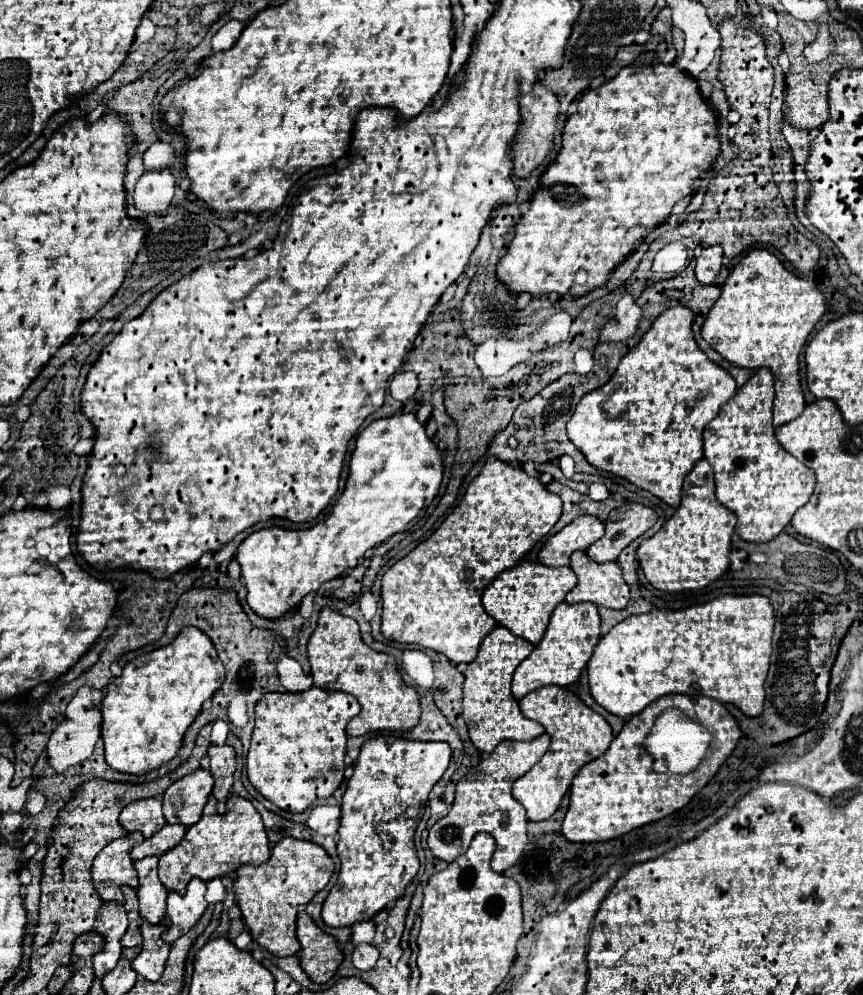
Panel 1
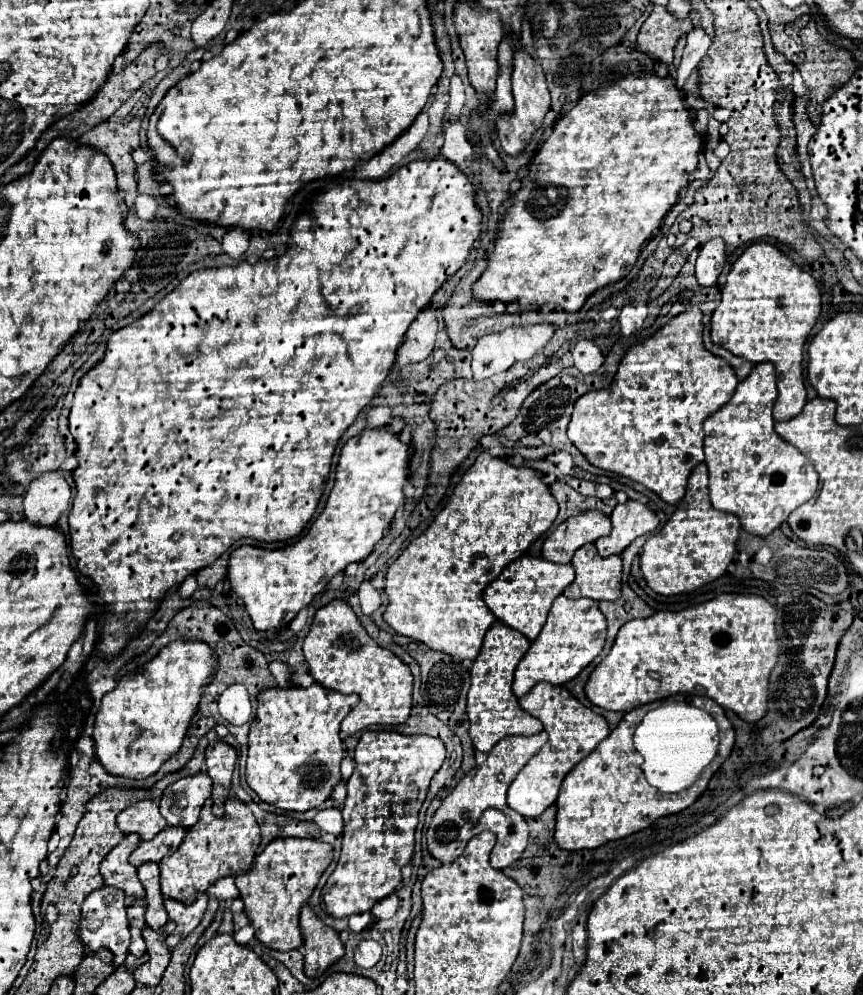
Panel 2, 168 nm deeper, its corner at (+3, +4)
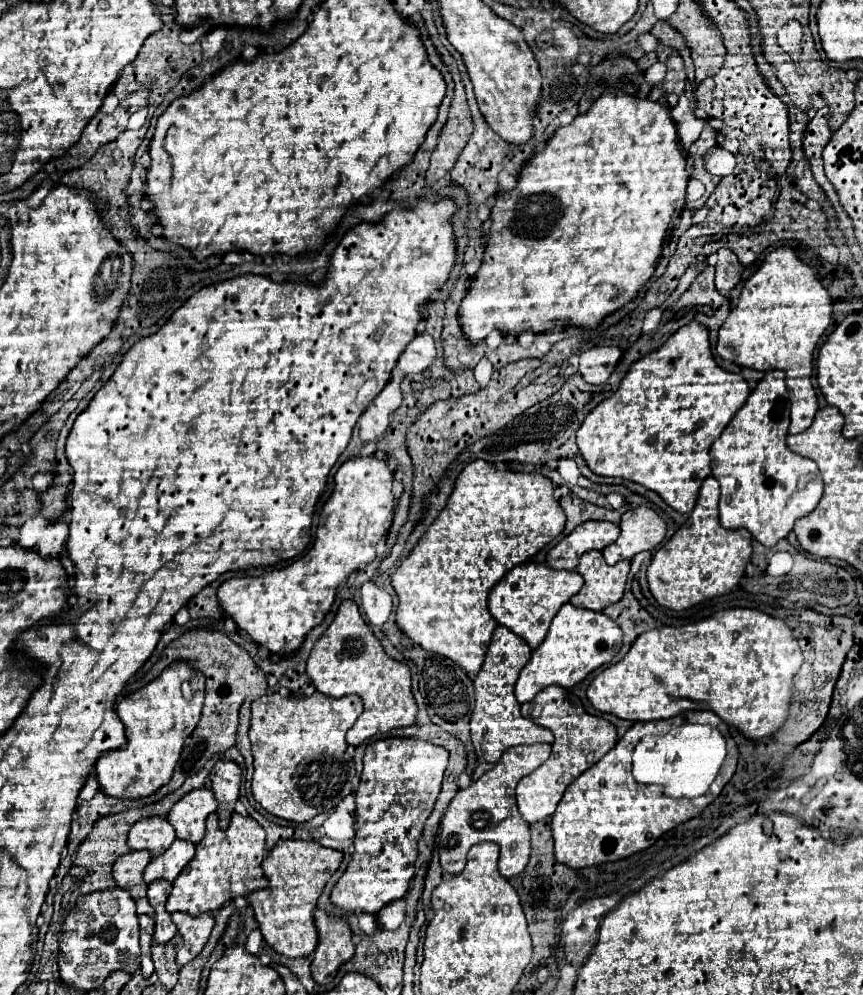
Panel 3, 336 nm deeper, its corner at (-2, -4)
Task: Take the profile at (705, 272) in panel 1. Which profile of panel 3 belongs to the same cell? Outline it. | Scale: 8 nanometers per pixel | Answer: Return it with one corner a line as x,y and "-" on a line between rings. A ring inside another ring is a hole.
723,247
717,251
717,273
715,273
715,285
717,285
717,291
721,295
729,295
729,291
741,281
741,273
743,273
743,265
739,263
737,255

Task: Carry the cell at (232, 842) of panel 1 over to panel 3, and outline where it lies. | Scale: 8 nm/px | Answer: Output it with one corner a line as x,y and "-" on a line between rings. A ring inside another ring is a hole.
233,813
227,831
217,827
217,815
207,817
207,833
197,843
197,853
191,863
173,881
173,891
167,899
167,911
183,911
193,917
221,909
235,897
247,897
253,891
269,885
263,875
261,861
265,857
265,829
253,817
241,817

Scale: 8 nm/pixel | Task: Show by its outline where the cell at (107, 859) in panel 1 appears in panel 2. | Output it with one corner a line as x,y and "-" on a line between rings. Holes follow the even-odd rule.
130,833
124,835
124,839
108,853
108,857
100,863
100,875
104,879
104,885
116,885
126,891
126,895
144,897
142,883
136,877
136,867
128,863
128,855
138,847
140,837

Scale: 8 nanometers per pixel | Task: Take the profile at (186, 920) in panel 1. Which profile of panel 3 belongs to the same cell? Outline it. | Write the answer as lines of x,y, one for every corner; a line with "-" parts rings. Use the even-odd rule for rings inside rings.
173,913
171,917
185,941
183,947
177,951
177,963
183,967
201,953
207,937
211,935
211,929
215,927
215,921
211,913
203,913
199,917
191,917
187,913

